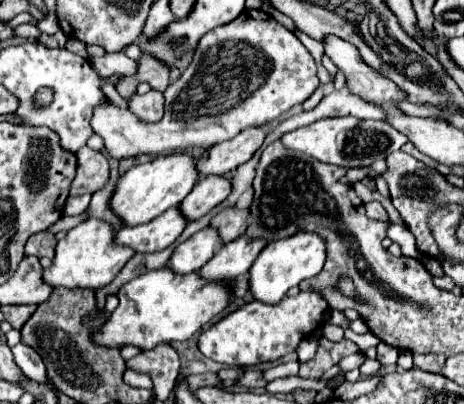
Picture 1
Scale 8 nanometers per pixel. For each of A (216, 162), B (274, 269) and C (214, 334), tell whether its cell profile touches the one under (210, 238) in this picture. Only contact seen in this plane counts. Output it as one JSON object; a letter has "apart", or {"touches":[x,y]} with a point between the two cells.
{"A":"apart","B":"apart","C":"apart"}

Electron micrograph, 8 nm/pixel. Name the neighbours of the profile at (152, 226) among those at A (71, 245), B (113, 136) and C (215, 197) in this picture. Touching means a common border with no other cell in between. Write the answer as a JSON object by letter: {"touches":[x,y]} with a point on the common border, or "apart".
{"A":{"touches":[124,244]},"B":"apart","C":{"touches":[183,213]}}

